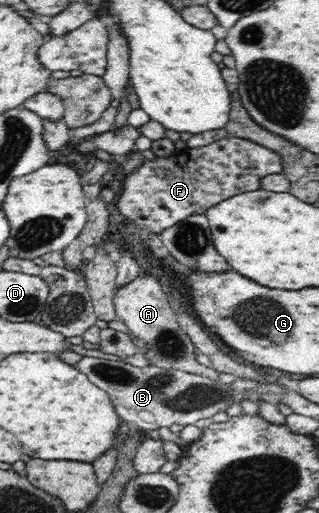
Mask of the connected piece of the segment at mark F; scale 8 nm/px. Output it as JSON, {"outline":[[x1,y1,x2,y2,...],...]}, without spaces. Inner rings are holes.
{"outline":[[229,135,205,147,195,149,187,147,186,150,174,152,166,158,146,160,139,169,125,178,120,197,117,199,117,209,121,215,131,219,135,225,159,234,163,229,175,225,178,221,183,221,189,215,205,214,209,207,232,198,234,195,258,190,261,187,261,179,266,175,281,174,283,170,285,169,282,157,276,151,247,139]]}

